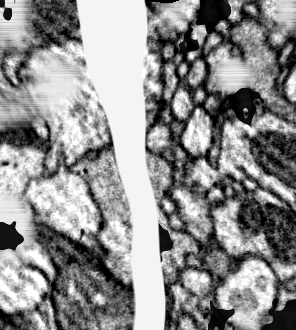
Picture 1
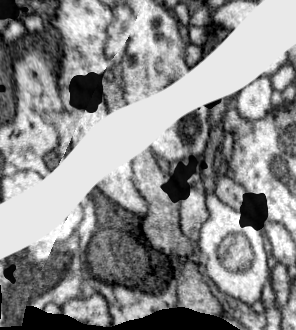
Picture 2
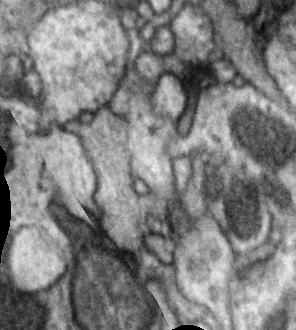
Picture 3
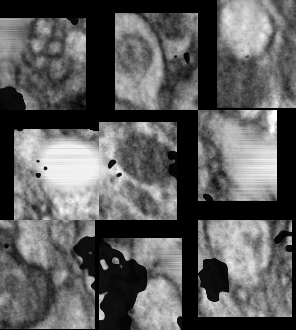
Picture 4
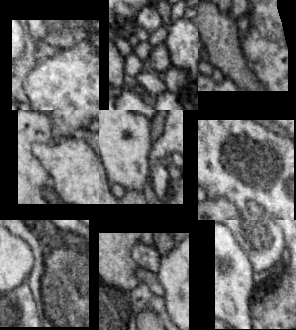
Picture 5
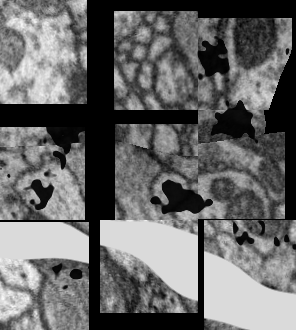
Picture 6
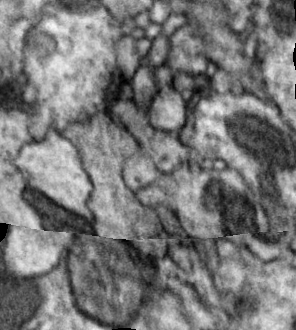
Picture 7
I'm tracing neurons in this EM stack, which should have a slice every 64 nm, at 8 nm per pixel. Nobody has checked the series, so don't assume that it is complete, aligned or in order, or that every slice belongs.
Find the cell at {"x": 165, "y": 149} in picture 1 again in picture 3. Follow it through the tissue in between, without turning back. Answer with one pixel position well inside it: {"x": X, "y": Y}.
{"x": 119, "y": 104}

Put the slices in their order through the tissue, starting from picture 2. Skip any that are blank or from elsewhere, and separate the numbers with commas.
2, 4, 5, 3, 1, 7, 6

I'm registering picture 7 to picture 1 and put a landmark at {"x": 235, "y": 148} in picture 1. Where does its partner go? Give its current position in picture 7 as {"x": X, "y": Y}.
{"x": 211, "y": 129}

